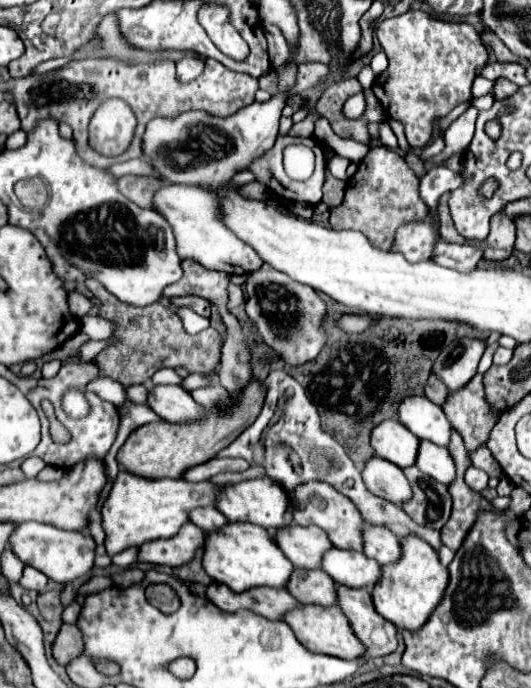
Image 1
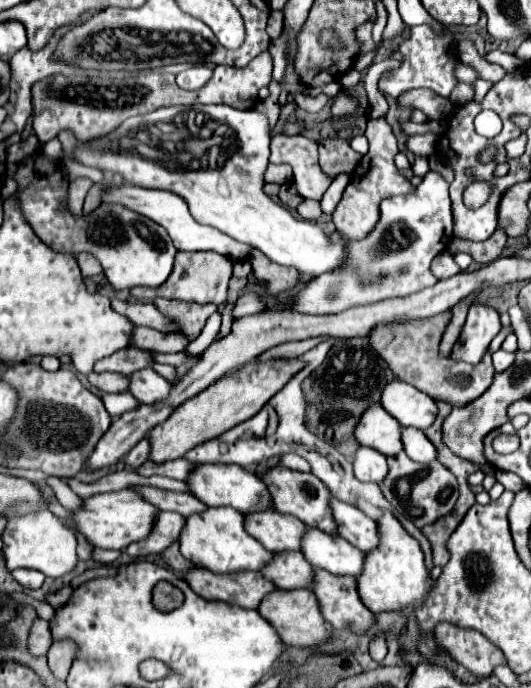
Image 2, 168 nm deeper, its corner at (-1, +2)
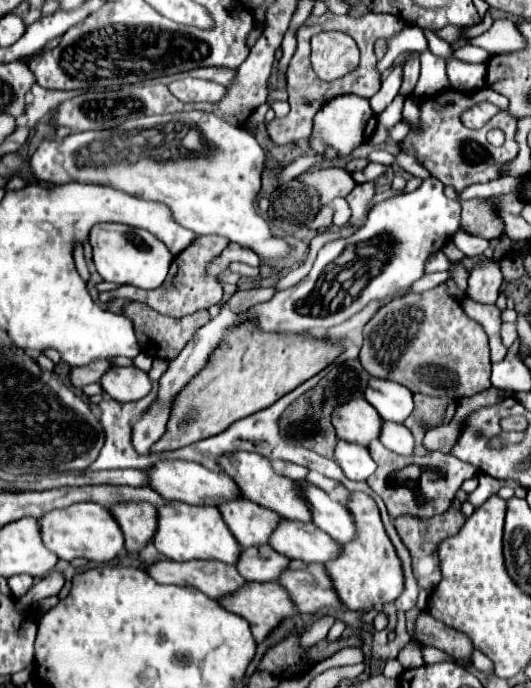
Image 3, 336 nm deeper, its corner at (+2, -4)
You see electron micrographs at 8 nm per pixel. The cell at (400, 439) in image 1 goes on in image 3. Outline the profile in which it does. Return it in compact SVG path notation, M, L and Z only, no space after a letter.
M349 400L349 404L333 412L333 424L339 440L369 446L373 440L379 440L383 420L367 400Z

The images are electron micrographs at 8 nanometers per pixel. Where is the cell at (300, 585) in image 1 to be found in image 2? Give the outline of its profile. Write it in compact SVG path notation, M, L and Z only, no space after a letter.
M300 552L276 554L276 558L272 558L272 566L264 570L264 578L276 582L276 588L284 588L284 590L308 588L312 576L314 570Z

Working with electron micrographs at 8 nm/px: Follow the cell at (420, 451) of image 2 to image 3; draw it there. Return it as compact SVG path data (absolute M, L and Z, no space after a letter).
M383 422L381 428L381 436L379 440L393 452L401 454L401 456L413 456L415 450L415 438L409 432L409 428L405 428L403 424L389 424Z

